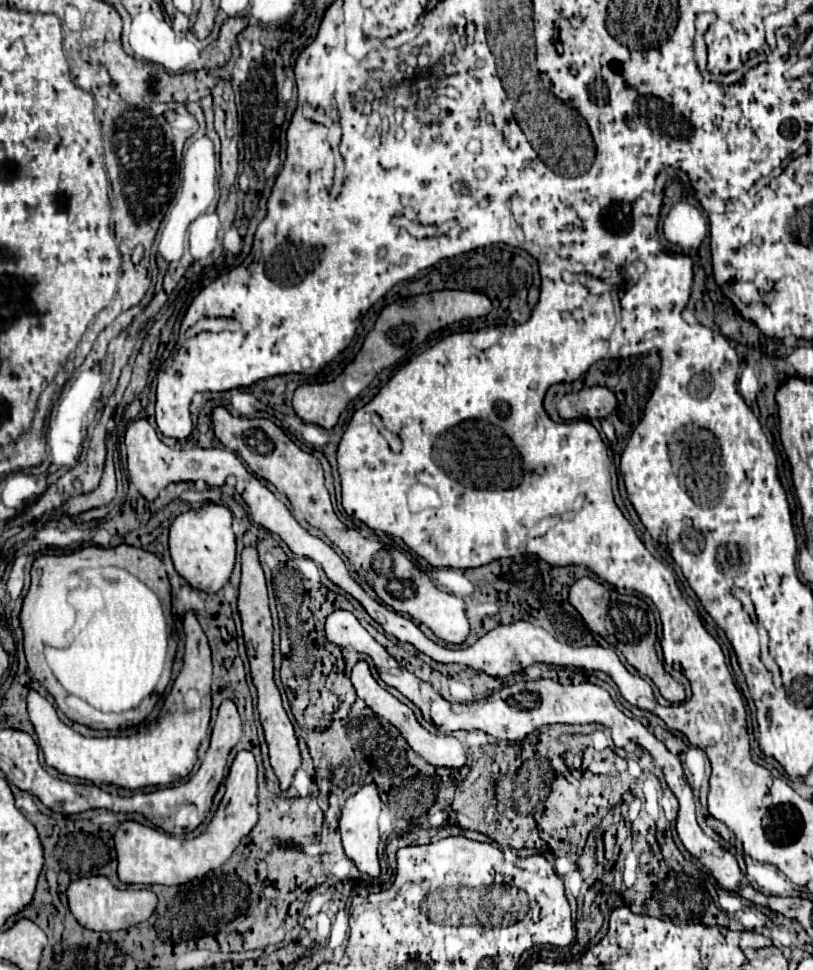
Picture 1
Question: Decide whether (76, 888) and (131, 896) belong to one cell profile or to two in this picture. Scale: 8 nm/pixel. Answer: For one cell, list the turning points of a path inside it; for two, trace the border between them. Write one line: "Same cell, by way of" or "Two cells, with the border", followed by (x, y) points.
Same cell, by way of (104, 894)

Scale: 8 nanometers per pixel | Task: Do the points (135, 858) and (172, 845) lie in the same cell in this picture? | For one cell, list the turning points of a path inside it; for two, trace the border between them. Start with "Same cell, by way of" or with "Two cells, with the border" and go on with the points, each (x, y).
Same cell, by way of (154, 857)

